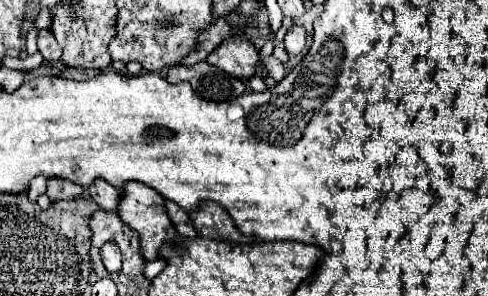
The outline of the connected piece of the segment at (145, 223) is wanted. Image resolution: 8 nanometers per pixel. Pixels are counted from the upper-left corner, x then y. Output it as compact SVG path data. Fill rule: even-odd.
M130 181L124 185L122 189L122 199L120 199L120 207L118 207L118 215L120 219L134 231L138 231L138 239L140 239L140 247L142 247L142 255L146 261L154 261L158 255L158 249L164 245L164 241L174 241L176 239L176 231L172 221L166 217L166 207L164 207L164 199L160 193L154 193L154 189L150 189L148 185L142 185L138 181Z

